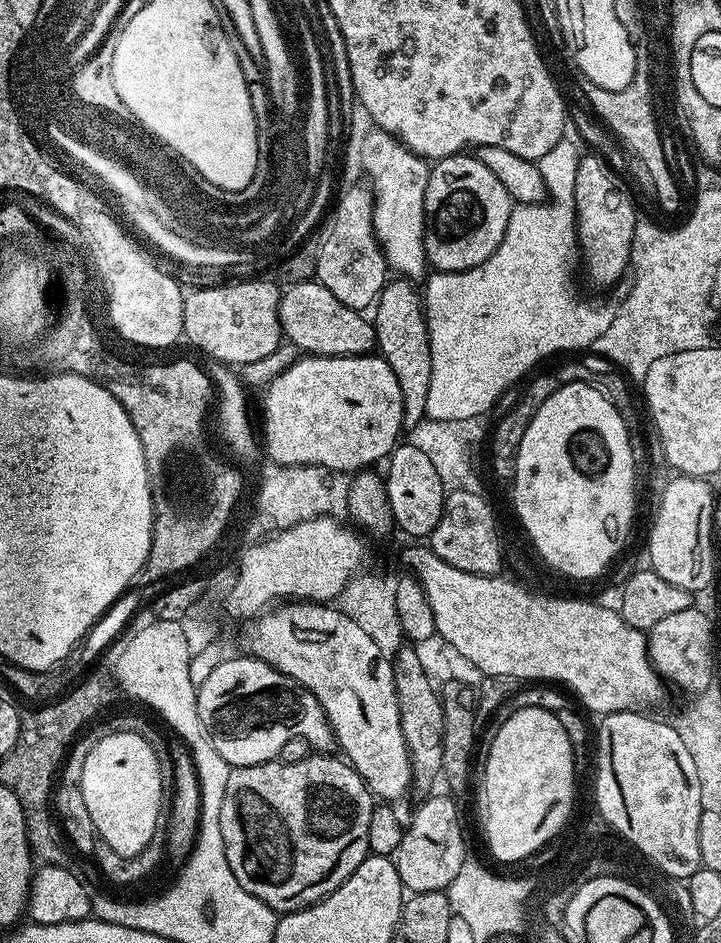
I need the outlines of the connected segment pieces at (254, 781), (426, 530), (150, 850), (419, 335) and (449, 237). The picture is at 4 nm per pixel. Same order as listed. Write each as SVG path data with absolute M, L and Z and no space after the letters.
M309 754L304 760L286 765L281 762L269 762L266 764L255 764L245 768L233 767L230 779L226 781L226 798L222 798L222 842L226 842L226 862L230 870L234 870L234 878L242 882L242 890L254 894L266 906L270 906L278 914L286 912L297 912L303 908L309 908L319 900L325 900L330 893L338 890L358 866L368 857L368 835L370 834L370 814L374 807L374 797L368 790L363 778L352 769L347 760L336 754Z
M409 442L397 443L392 450L392 455L387 457L388 474L384 486L388 491L392 518L397 529L401 528L408 536L431 537L434 526L442 518L446 489L438 471L426 454L418 450Z
M122 714L116 718L108 718L106 720L101 719L95 721L83 734L82 737L88 740L88 744L84 744L84 741L79 737L69 749L65 762L62 766L65 772L72 772L72 768L83 769L85 762L80 760L80 756L87 757L87 752L84 752L84 748L88 748L89 752L94 750L95 746L98 746L98 742L102 742L104 738L108 738L111 734L116 733L136 733L140 737L145 738L146 742L150 743L151 749L154 750L155 757L159 762L159 774L162 781L162 802L160 803L160 812L158 822L155 824L155 834L153 838L150 838L150 842L134 856L126 856L118 854L116 850L111 850L110 846L106 843L97 843L97 846L92 853L92 859L95 860L99 870L104 874L105 878L110 880L114 884L130 884L136 882L148 875L150 875L161 862L165 861L168 844L168 816L169 810L172 808L172 794L173 794L173 764L172 759L169 756L168 740L166 736L162 736L157 728L148 720L142 716L136 714L130 714L128 716Z
M407 278L389 279L374 305L375 312L376 348L390 370L394 370L394 378L398 378L398 387L404 399L404 428L411 430L420 420L425 419L432 373L428 320L424 316L421 289Z
M457 154L435 161L424 199L424 245L429 265L437 272L461 272L486 262L506 234L513 207L506 186L475 155Z

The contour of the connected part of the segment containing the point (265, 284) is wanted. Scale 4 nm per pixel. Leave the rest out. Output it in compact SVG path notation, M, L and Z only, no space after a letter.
M238 280L213 288L198 288L189 291L184 298L183 339L189 340L198 351L205 352L209 361L229 366L241 366L266 358L282 344L279 322L281 286L268 280Z

